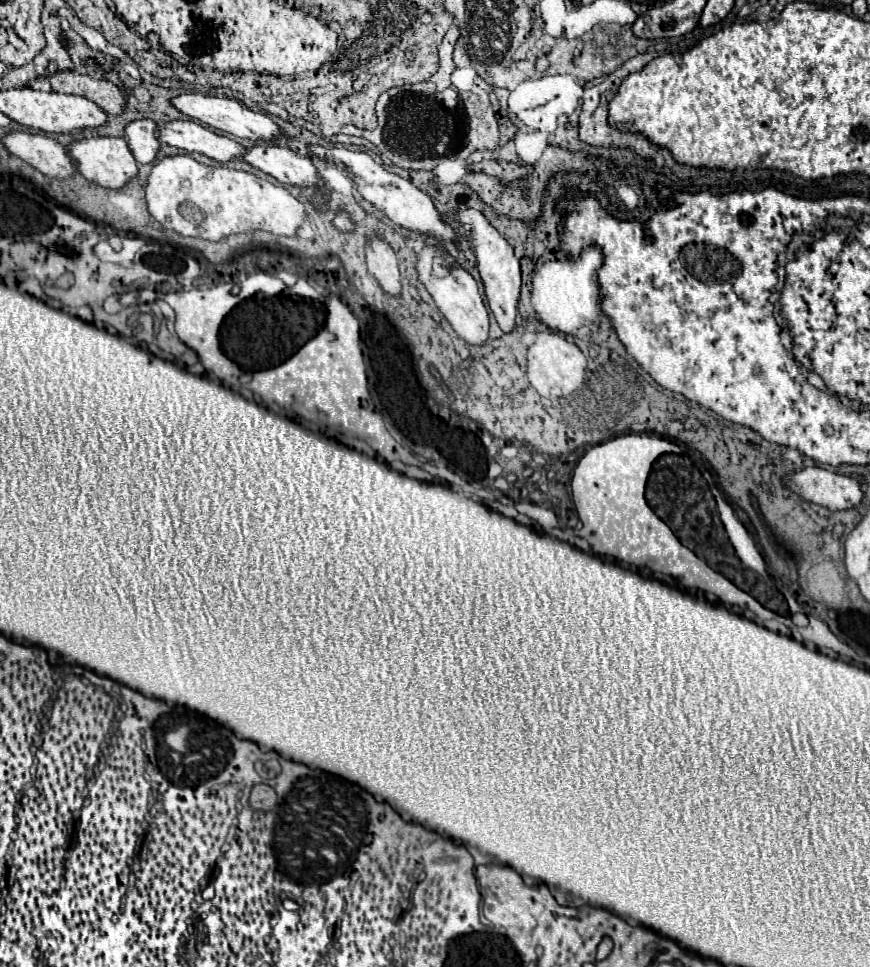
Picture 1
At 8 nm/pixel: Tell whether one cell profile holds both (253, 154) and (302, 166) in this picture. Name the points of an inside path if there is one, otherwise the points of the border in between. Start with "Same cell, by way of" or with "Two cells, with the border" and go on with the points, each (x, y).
Same cell, by way of (268, 166), (295, 161)

